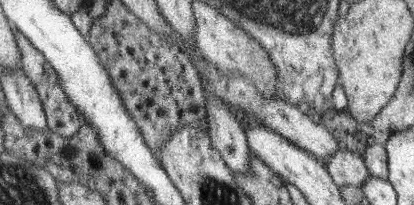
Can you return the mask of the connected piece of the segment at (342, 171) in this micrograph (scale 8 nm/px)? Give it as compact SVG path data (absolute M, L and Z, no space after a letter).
M354 146L350 149L338 150L324 164L332 181L340 189L345 186L361 187L370 177L362 157L362 152Z

